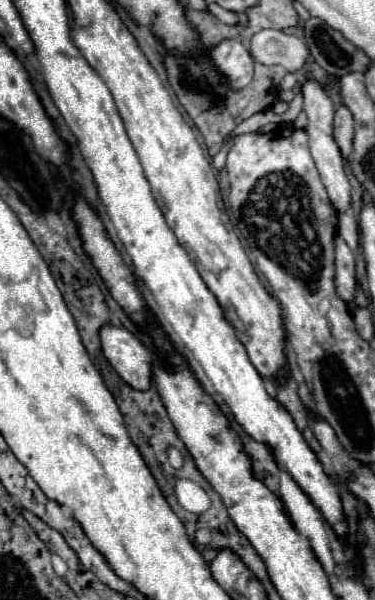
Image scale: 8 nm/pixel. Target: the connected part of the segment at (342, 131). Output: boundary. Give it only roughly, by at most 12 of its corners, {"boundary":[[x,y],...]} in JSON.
{"boundary":[[343,104],[335,112],[335,140],[343,162],[353,150],[353,116]]}

